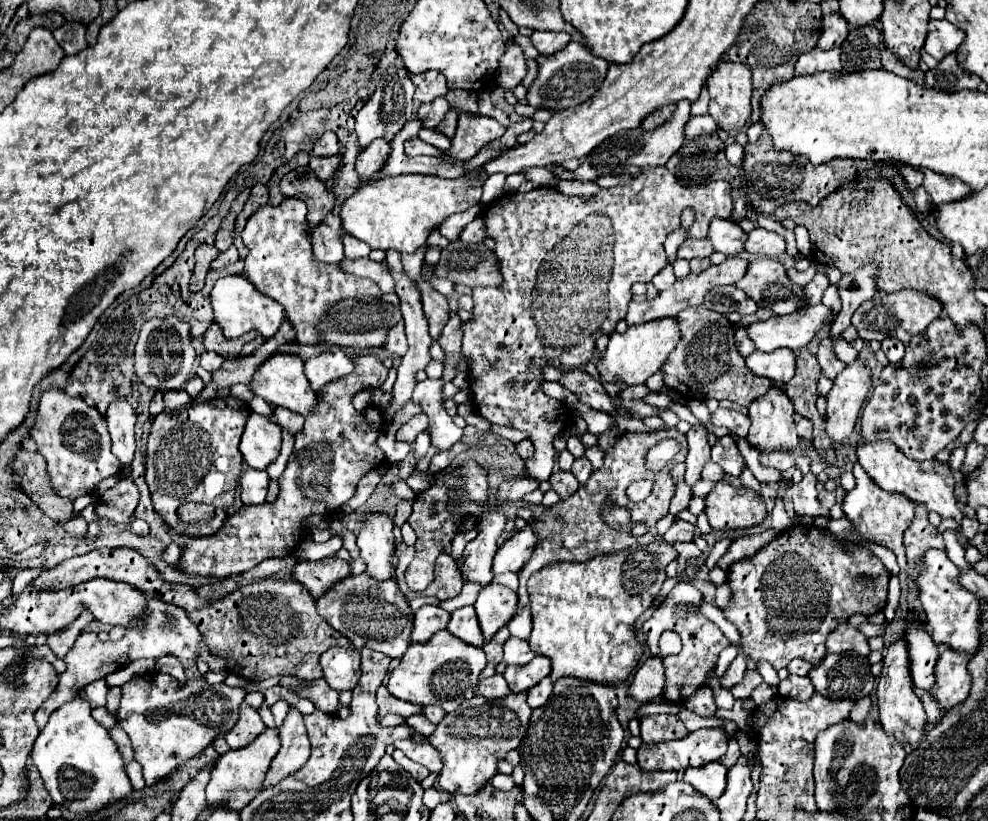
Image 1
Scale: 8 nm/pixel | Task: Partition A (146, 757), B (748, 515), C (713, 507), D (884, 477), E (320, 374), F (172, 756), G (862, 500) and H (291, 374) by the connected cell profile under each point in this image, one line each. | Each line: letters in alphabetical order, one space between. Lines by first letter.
A F
B C
D
E
G
H

